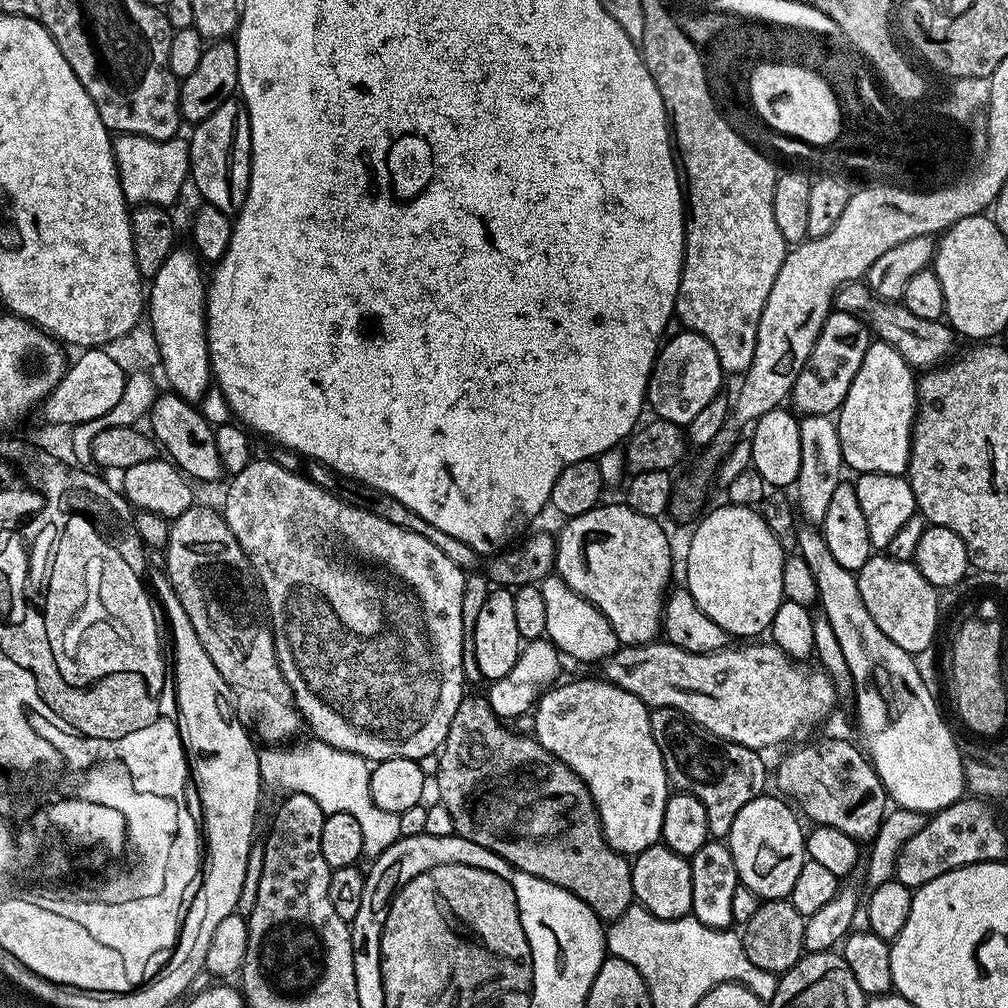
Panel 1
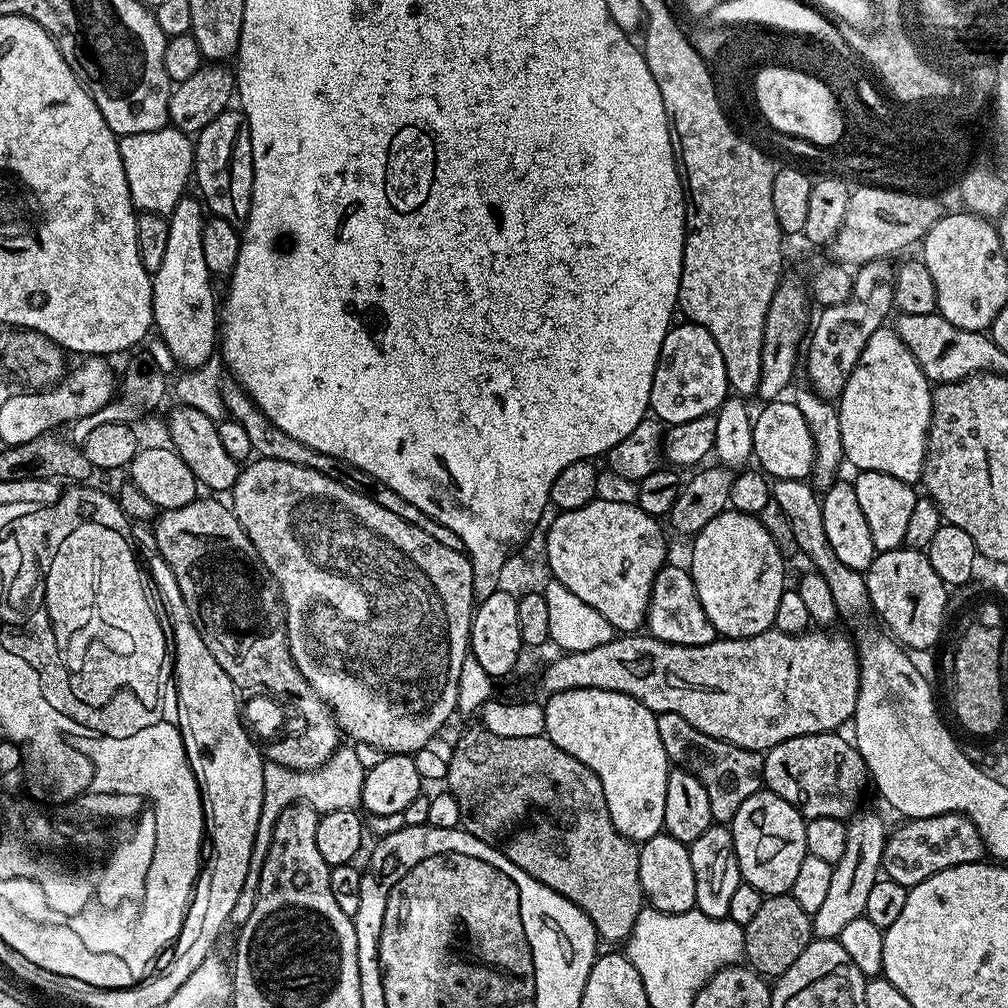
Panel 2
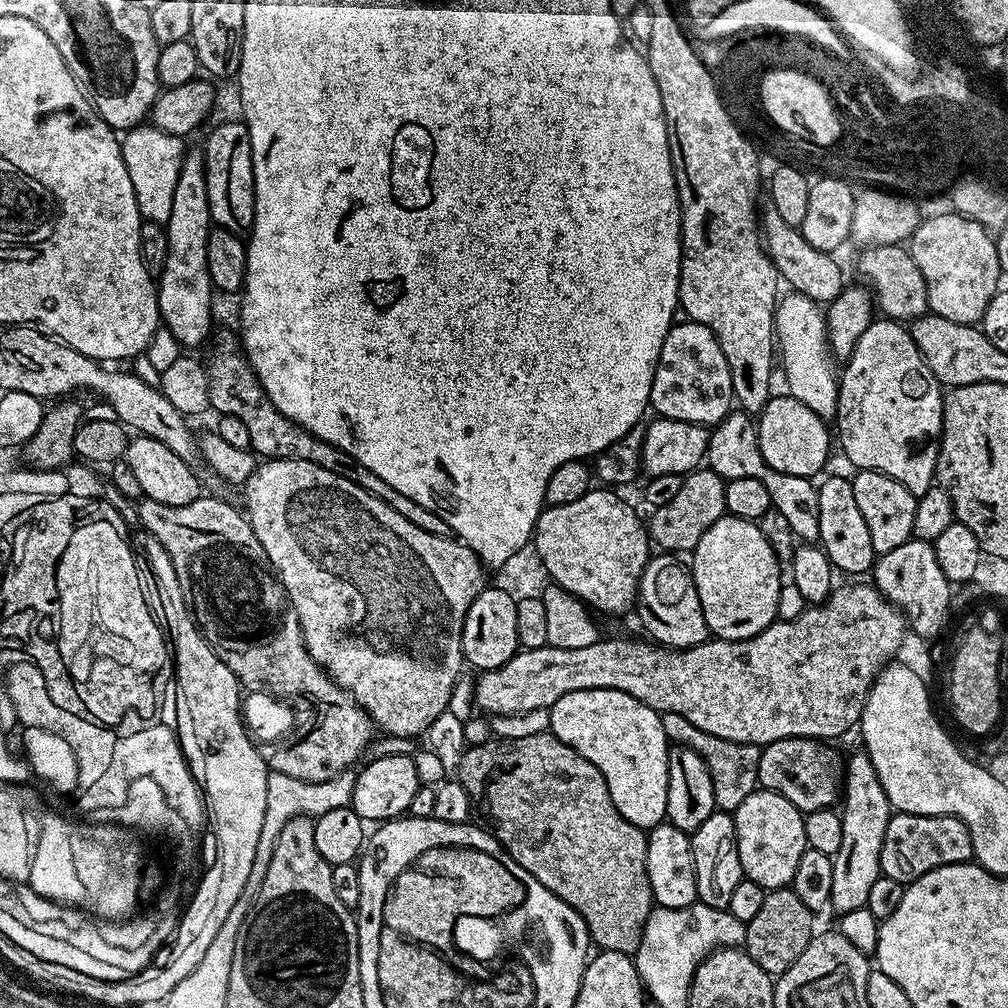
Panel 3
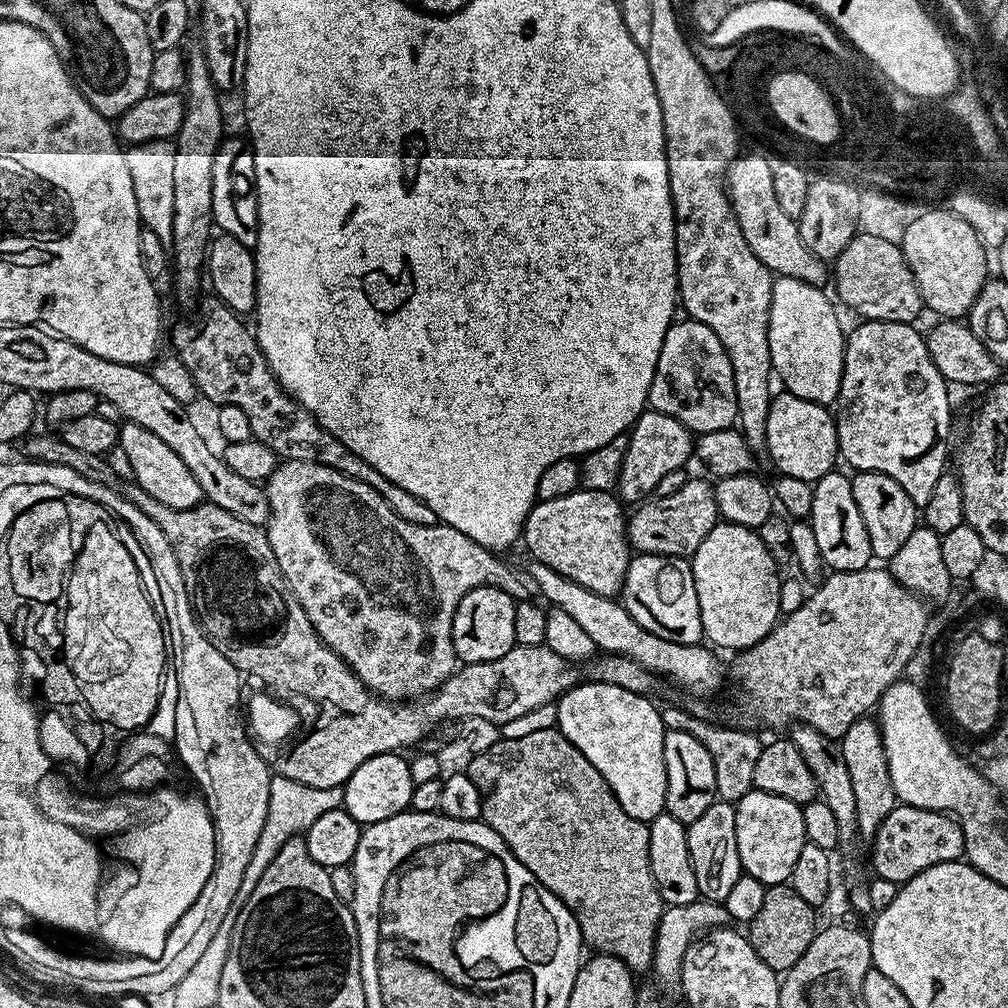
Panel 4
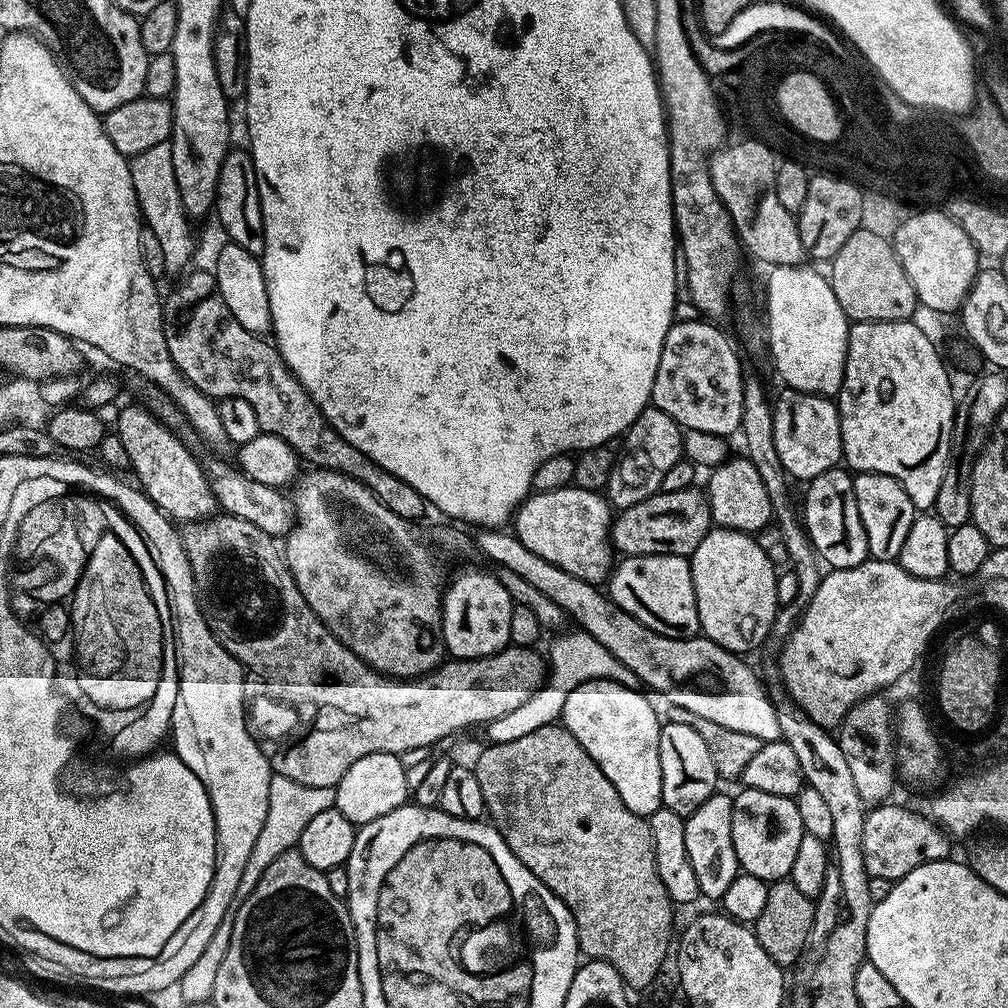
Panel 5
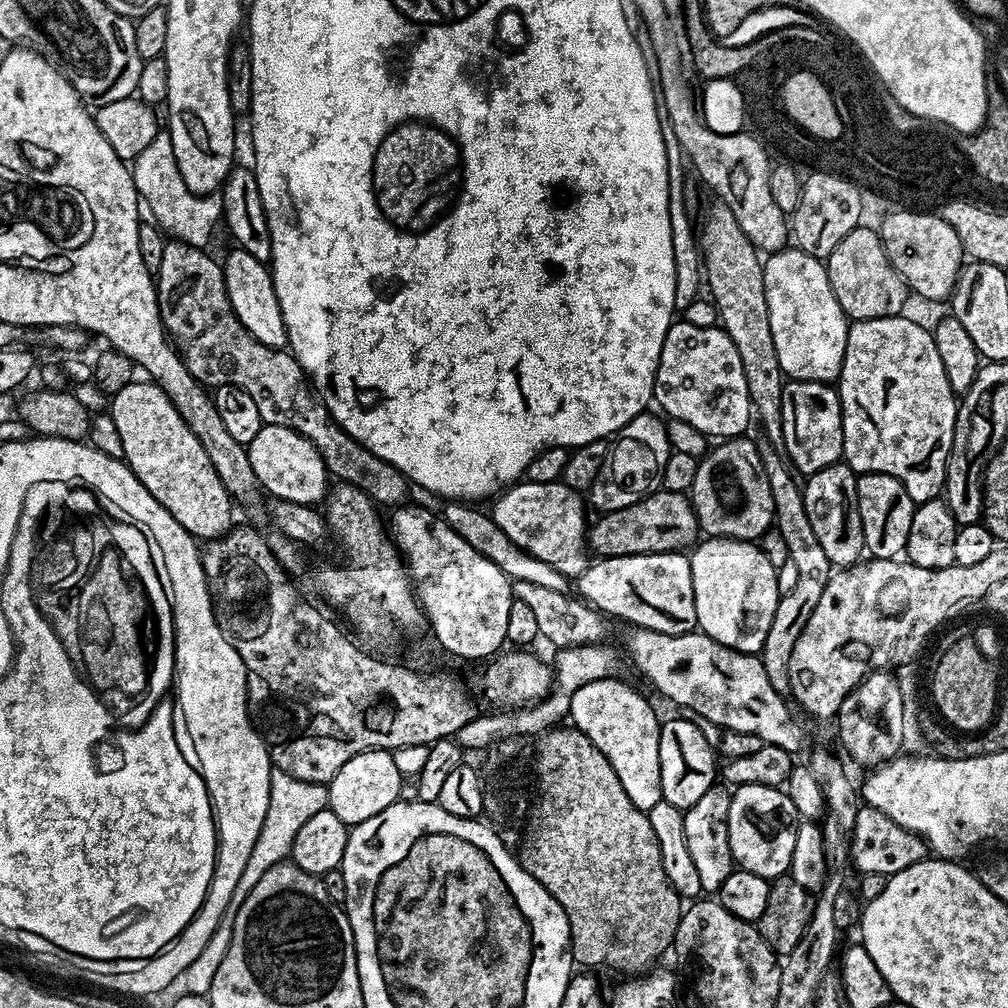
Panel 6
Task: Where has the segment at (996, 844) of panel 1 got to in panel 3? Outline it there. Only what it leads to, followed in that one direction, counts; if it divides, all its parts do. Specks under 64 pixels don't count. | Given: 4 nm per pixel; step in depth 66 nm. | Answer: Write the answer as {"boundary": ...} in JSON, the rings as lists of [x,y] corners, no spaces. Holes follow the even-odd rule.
{"boundary":[[[895,813],[887,824],[886,838],[879,851],[881,875],[906,886],[932,869],[967,863],[973,857],[972,850],[971,834],[956,816]]]}

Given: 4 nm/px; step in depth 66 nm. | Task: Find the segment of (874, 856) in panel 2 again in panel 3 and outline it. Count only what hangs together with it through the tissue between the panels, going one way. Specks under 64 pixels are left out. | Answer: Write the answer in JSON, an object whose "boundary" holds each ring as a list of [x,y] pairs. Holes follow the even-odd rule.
{"boundary":[[[858,750],[849,760],[847,757],[842,780],[842,846],[830,860],[830,908],[833,908],[836,914],[865,907],[870,888],[882,876],[879,851],[882,850],[882,842],[886,838],[887,824],[894,815],[893,806],[880,785],[874,764],[864,750]]]}

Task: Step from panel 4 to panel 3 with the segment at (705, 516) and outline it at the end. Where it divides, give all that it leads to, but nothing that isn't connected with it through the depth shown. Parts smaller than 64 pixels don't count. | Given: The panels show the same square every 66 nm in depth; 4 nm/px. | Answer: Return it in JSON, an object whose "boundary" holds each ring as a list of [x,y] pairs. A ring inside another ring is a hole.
{"boundary":[[[707,466],[687,473],[683,477],[680,490],[675,498],[662,506],[655,507],[652,512],[654,514],[648,518],[651,541],[655,545],[657,543],[662,547],[659,549],[666,552],[679,552],[678,550],[690,552],[696,548],[702,534],[727,513],[725,486],[725,480]]]}

